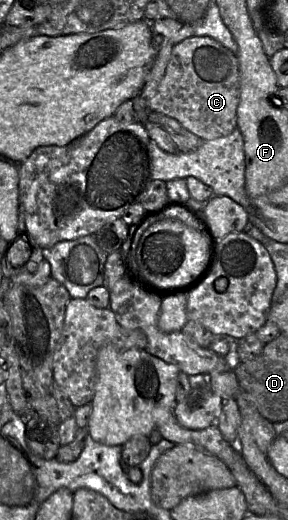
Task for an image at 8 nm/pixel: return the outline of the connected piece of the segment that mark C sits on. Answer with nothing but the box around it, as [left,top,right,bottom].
[149,36,239,140]

